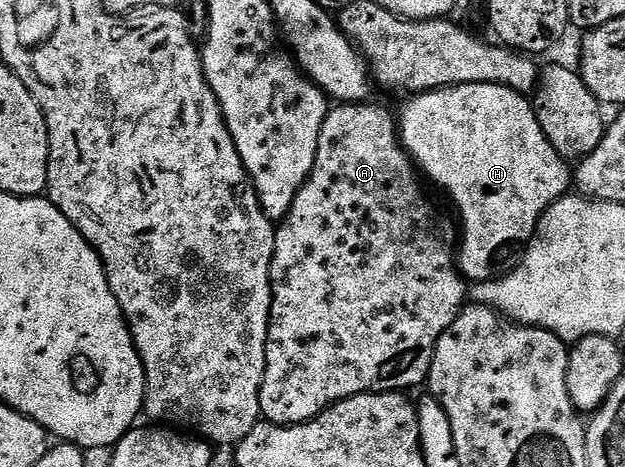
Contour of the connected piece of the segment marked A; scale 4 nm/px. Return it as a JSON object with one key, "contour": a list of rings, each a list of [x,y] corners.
{"contour":[[[371,101],[344,103],[328,110],[321,125],[313,169],[275,232],[275,252],[271,262],[271,324],[267,326],[267,368],[259,390],[259,413],[266,422],[280,427],[294,427],[296,423],[316,419],[328,407],[343,399],[352,399],[354,395],[403,393],[408,390],[406,387],[426,384],[437,341],[441,333],[453,325],[468,302],[469,287],[459,271],[453,239],[451,243],[442,225],[431,219],[431,203],[423,192],[422,182],[424,180],[415,166],[415,160],[407,154],[397,134],[394,114],[390,115],[383,107],[374,107]]]}

